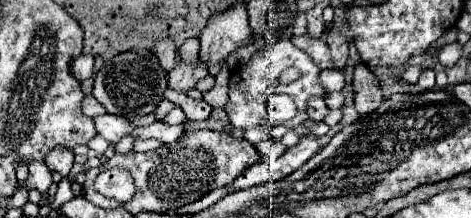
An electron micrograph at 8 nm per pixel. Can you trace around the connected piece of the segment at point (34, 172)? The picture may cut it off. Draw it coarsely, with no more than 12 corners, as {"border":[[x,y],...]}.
{"border":[[31,162],[29,178],[21,185],[47,196],[53,176],[45,162]]}

